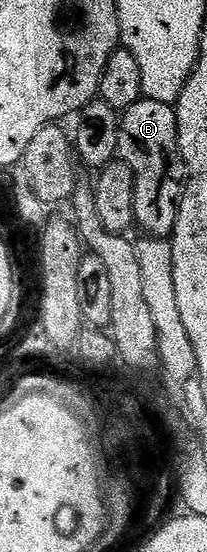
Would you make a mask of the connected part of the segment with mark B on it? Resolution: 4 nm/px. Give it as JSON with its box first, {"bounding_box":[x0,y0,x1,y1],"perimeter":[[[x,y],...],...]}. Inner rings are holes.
{"bounding_box":[118,97,188,237],"perimeter":[[[141,97],[119,116],[120,146],[118,155],[134,173],[135,226],[152,237],[171,236],[178,221],[180,202],[184,200],[184,189],[188,182],[188,168],[180,156],[178,145],[178,121],[176,109],[171,103]]]}

